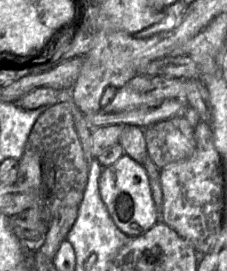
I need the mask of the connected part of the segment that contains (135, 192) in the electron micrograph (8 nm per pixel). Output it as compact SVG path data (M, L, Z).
M126 153L114 164L103 167L98 188L111 219L128 237L140 236L159 222L146 170Z

